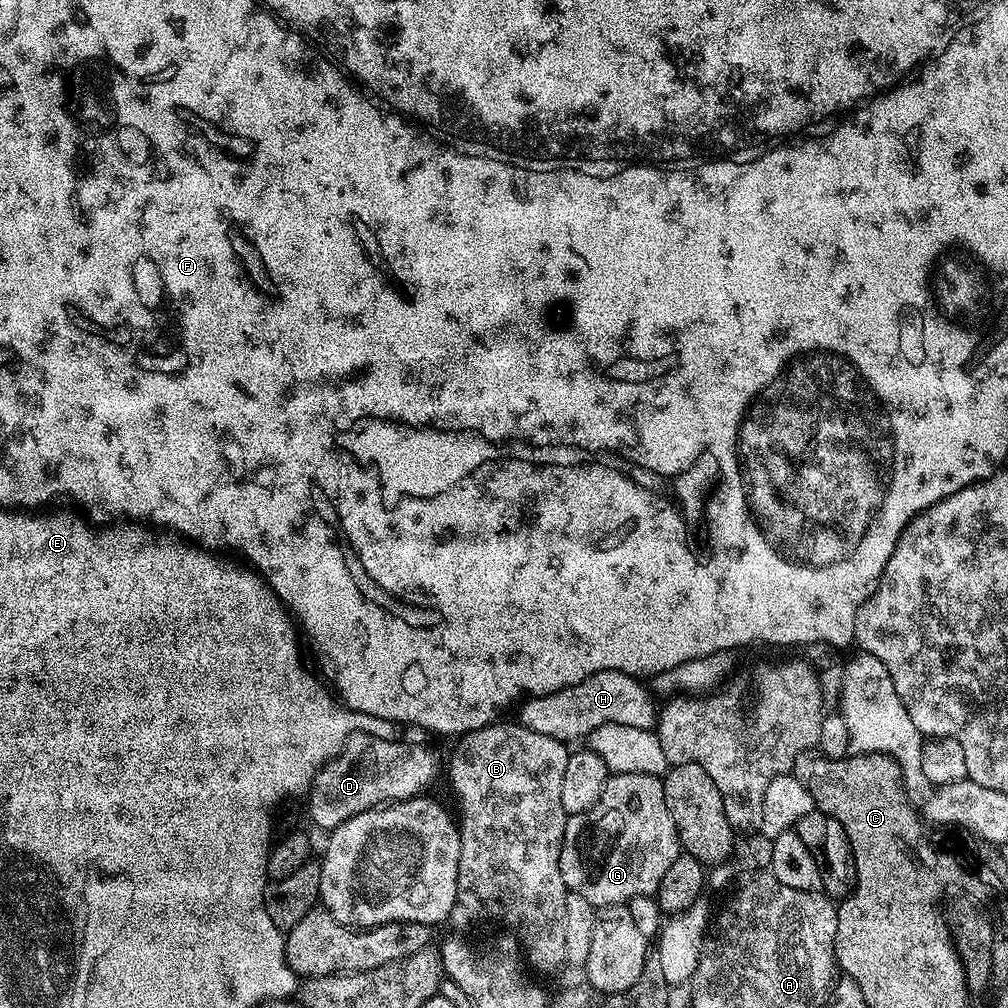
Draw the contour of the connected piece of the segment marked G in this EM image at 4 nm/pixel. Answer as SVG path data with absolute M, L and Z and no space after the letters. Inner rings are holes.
M617 772L609 775L606 786L598 798L598 802L594 802L594 806L590 806L590 810L586 810L582 814L569 816L566 822L566 830L564 831L562 846L560 847L562 882L568 887L569 892L582 894L582 898L586 898L586 902L590 902L597 910L611 904L627 904L630 898L655 896L658 886L662 886L662 877L666 875L666 869L674 862L674 858L680 856L681 851L678 830L674 826L674 818L670 818L670 806L666 806L663 779L659 776L651 776L650 774L622 774L621 772Z

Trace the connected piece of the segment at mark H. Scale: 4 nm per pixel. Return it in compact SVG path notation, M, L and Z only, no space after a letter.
M602 670L598 674L590 674L574 686L560 688L545 696L527 697L519 705L521 708L518 720L530 730L538 730L538 734L546 734L565 742L583 741L603 724L651 729L658 719L658 704L652 701L653 693L648 693L640 684L643 683L637 677L625 672Z

